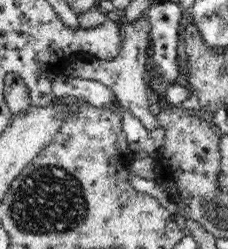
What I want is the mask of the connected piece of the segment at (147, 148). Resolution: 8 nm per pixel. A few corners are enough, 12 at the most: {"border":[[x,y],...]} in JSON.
{"border":[[128,110],[122,128],[136,159],[154,156],[165,130],[145,130]]}

